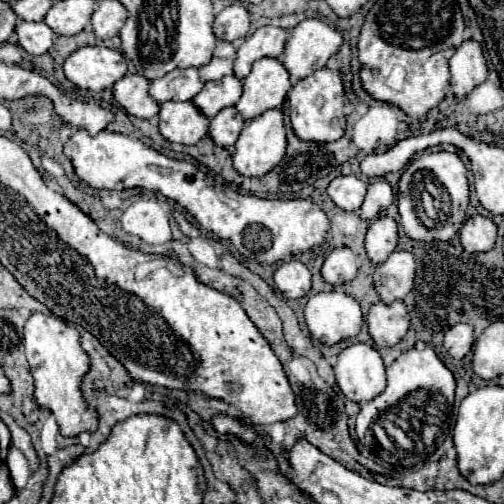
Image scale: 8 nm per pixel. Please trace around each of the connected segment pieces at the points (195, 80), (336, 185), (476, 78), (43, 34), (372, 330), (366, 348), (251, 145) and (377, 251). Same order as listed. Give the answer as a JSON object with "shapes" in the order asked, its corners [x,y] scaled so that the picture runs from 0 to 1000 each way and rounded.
{"shapes":[[[[345,137],[329,145],[325,153],[298,165],[298,192],[306,192],[313,204],[325,200],[377,200],[405,165],[393,153],[393,137]]],[[[675,347],[659,355],[647,375],[647,387],[667,403],[667,411],[683,419],[710,419],[726,387],[726,367],[706,347]]],[[[925,81],[893,113],[893,177],[905,192],[925,192],[968,153],[968,133],[952,85]]],[[[40,42],[28,58],[36,89],[60,105],[60,109],[83,109],[91,105],[103,89],[107,89],[107,62],[91,50],[91,46],[56,46],[56,42]]],[[[782,597],[778,605],[746,601],[730,617],[726,641],[734,669],[750,688],[778,688],[806,665],[813,625],[798,597]]],[[[722,681],[687,688],[671,704],[663,740],[675,776],[687,784],[687,792],[706,800],[738,796],[766,768],[758,708],[746,688]]],[[[536,216],[516,232],[492,240],[464,288],[460,327],[484,351],[520,351],[536,335],[544,335],[567,304],[567,256],[563,256],[563,228],[556,216]]],[[[750,431],[738,438],[726,462],[726,506],[738,522],[754,526],[790,486],[790,446],[778,431]]]]}

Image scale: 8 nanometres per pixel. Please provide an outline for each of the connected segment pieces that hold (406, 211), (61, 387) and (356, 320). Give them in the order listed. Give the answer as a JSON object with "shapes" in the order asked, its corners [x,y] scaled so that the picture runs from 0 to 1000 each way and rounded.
{"shapes":[[[[865,300],[821,315],[790,359],[790,423],[798,458],[825,478],[893,478],[925,431],[929,355],[905,304]]],[[[67,621],[48,645],[48,700],[60,724],[60,740],[67,748],[67,792],[79,812],[99,815],[111,827],[115,851],[123,867],[155,867],[159,859],[187,859],[194,851],[194,819],[183,812],[167,788],[163,748],[179,736],[179,708],[159,688],[159,665],[151,653],[135,649],[123,633],[107,625]]],[[[671,573],[615,589],[603,629],[615,665],[651,688],[706,669],[718,645],[714,605],[702,589]]]]}

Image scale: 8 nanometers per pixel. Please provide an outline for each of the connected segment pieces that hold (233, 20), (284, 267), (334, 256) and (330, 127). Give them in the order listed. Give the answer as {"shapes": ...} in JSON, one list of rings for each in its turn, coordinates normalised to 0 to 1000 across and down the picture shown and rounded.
{"shapes":[[[[460,6],[425,38],[421,58],[433,81],[440,77],[460,85],[468,77],[480,77],[496,58],[496,26],[476,6]]],[[[567,518],[544,542],[548,573],[571,593],[595,593],[615,577],[619,546],[595,518]]],[[[671,490],[663,494],[643,526],[639,526],[639,550],[647,562],[663,565],[663,569],[675,569],[690,558],[698,558],[706,550],[706,538],[710,538],[710,526],[706,526],[706,502],[690,490]]],[[[643,133],[595,157],[571,185],[571,216],[575,216],[575,248],[591,276],[623,280],[623,284],[671,280],[687,252],[683,169],[679,169],[675,145]]]]}

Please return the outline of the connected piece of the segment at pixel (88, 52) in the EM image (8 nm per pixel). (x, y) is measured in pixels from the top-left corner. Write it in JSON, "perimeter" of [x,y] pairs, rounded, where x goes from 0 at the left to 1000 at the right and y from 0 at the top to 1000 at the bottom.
{"perimeter":[[[214,93],[151,97],[123,129],[127,149],[155,177],[206,181],[250,149],[254,125],[238,101]]]}

